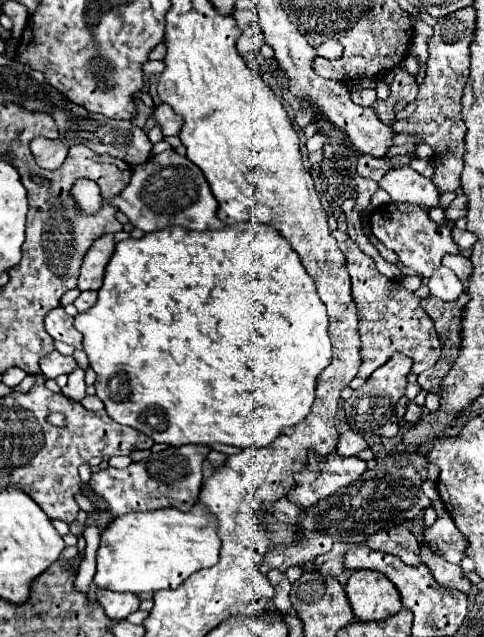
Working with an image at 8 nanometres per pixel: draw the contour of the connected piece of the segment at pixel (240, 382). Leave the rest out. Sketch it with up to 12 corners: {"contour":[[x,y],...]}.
{"contour":[[262,222],[116,244],[74,318],[110,418],[268,446],[326,306]]}

